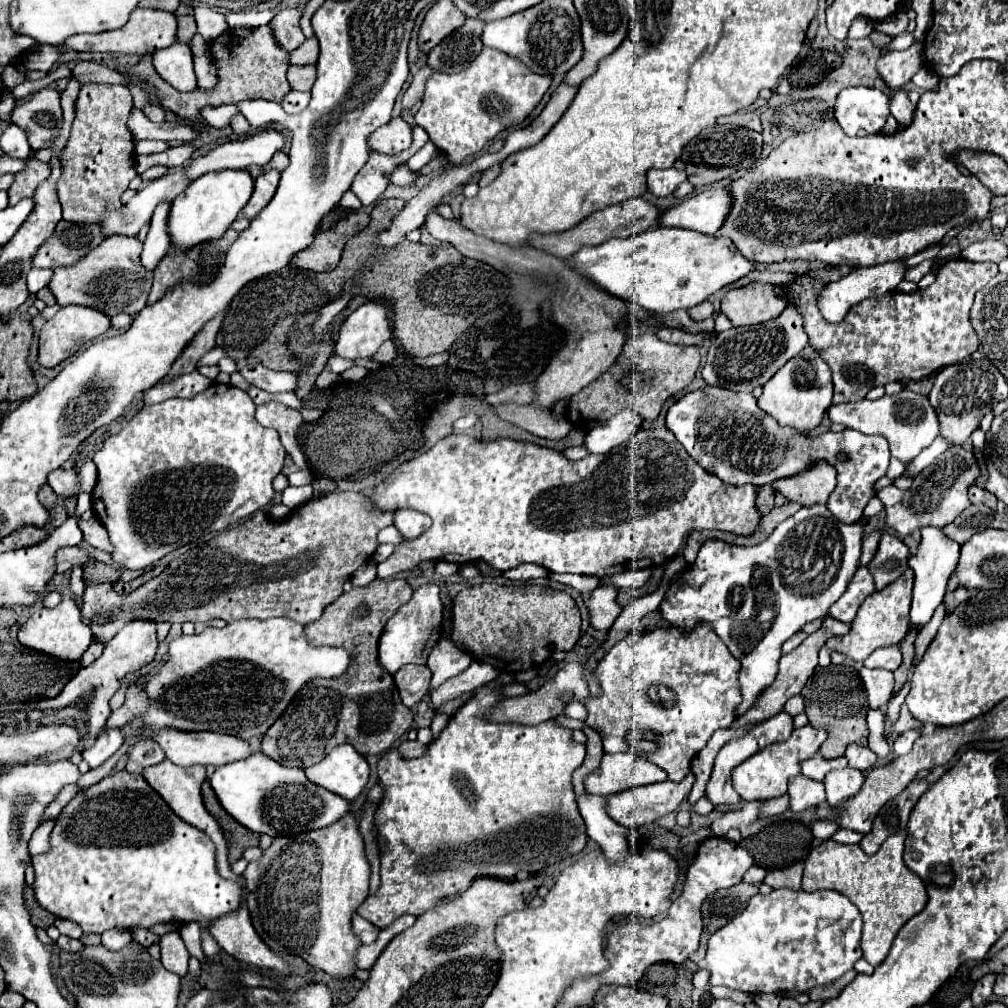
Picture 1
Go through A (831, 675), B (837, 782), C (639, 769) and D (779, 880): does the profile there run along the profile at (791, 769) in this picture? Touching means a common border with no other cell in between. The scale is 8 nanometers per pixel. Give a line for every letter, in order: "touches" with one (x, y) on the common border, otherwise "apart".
A: touches (826, 734)
B: apart
C: apart
D: apart

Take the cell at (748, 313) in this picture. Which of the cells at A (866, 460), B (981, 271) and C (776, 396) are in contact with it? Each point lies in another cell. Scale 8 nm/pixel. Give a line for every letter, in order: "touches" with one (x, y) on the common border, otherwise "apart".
A: apart
B: touches (779, 296)
C: apart

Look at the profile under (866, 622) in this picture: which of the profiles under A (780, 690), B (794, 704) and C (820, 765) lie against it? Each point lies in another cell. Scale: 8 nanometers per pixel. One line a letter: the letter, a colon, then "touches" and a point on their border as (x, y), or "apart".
A: touches (840, 635)
B: apart
C: apart

